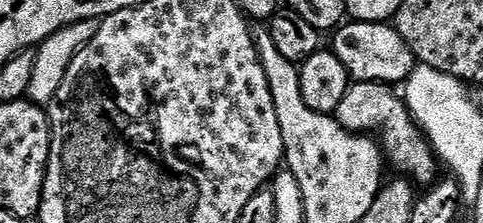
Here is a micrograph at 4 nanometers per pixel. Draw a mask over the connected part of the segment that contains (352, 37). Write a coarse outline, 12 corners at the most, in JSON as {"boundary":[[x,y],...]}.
{"boundary":[[348,21],[330,49],[355,82],[406,83],[415,54],[394,25]]}

